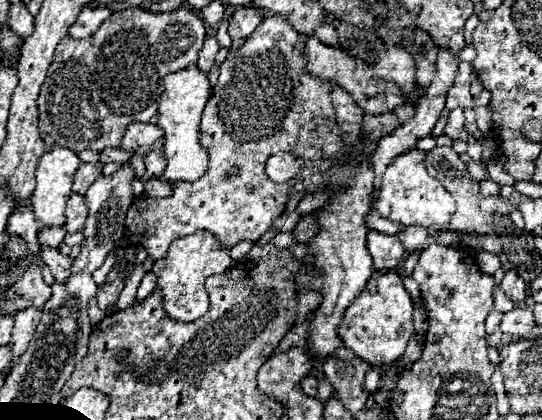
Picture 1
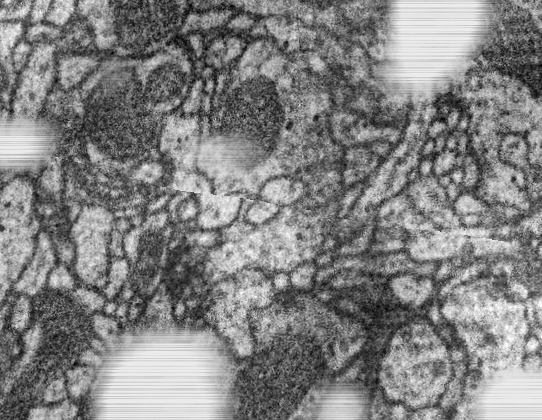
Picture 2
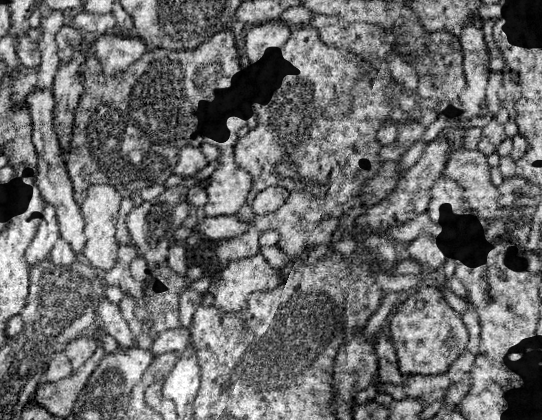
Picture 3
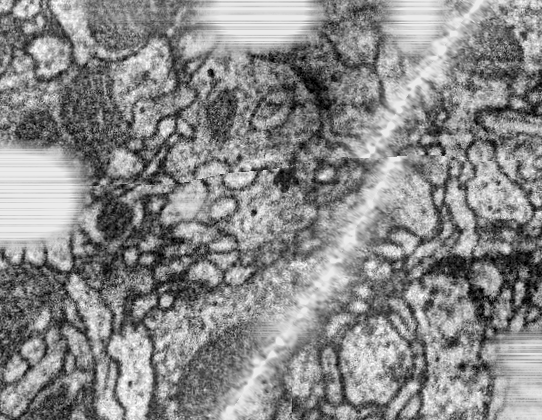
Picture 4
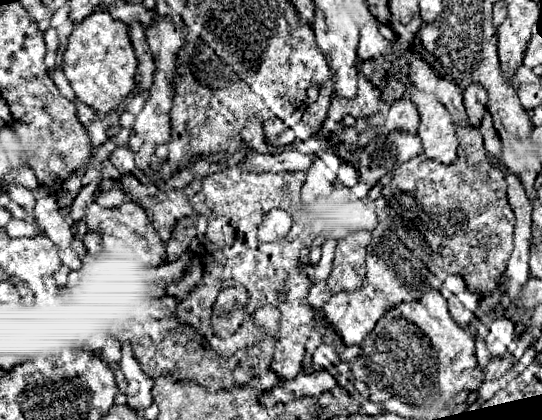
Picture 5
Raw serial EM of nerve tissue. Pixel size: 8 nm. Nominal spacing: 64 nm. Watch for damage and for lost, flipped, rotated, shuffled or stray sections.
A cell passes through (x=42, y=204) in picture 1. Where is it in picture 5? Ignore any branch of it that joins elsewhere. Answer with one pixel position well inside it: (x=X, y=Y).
(x=439, y=142)

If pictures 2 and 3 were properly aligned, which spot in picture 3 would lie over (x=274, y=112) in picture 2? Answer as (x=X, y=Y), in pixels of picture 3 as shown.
(x=312, y=106)

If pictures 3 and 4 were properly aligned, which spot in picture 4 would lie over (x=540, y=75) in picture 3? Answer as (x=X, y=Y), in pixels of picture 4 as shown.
(x=462, y=102)

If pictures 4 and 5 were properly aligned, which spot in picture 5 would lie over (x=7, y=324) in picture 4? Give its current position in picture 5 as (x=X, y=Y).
(x=462, y=21)

